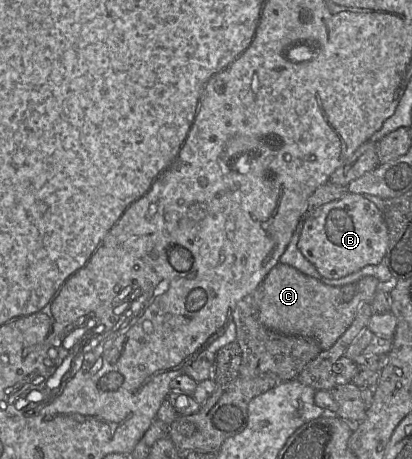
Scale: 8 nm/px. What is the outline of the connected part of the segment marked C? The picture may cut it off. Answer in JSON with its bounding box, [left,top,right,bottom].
[259,263,380,350]

